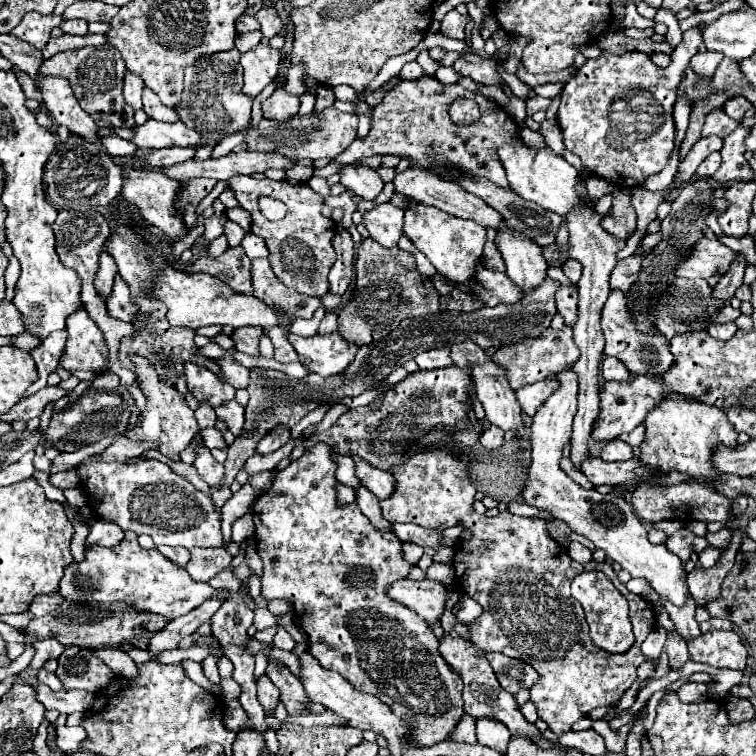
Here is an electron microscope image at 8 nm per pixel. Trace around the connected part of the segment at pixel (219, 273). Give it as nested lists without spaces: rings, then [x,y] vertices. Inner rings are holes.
[[[241,246],[227,248],[223,256],[219,258],[199,258],[195,262],[187,264],[187,272],[205,272],[211,274],[237,294],[253,294],[253,280],[251,280],[251,258],[245,254]]]

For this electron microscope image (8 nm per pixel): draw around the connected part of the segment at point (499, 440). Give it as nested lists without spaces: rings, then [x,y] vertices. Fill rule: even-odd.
[[[489,426],[487,430],[483,430],[479,442],[481,442],[481,446],[485,450],[495,450],[495,448],[499,448],[503,444],[503,430],[497,428],[497,426]]]

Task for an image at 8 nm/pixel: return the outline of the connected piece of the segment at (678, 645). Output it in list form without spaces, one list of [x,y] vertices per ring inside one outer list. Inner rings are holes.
[[[669,632],[663,650],[665,650],[667,656],[669,656],[669,666],[671,666],[671,670],[681,668],[681,666],[689,660],[687,642],[683,642],[683,638],[679,638],[677,632]]]

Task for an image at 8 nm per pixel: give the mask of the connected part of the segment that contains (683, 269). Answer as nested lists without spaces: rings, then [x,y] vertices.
[[[701,238],[699,246],[695,246],[695,250],[691,250],[691,252],[693,252],[691,258],[687,258],[687,262],[683,262],[683,266],[679,266],[679,270],[675,270],[675,274],[681,278],[709,280],[715,272],[725,274],[729,264],[735,260],[735,252],[729,250],[727,246],[723,246],[719,240]]]

